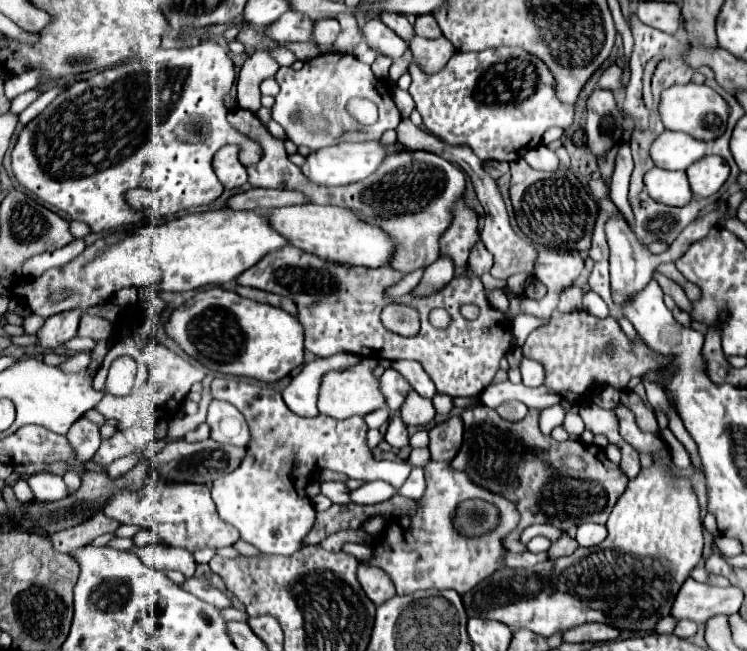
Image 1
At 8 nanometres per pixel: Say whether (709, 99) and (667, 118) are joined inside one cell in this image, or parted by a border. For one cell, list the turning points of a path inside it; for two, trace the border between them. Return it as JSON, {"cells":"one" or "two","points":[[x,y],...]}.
{"cells":"one","points":[[688,102]]}

